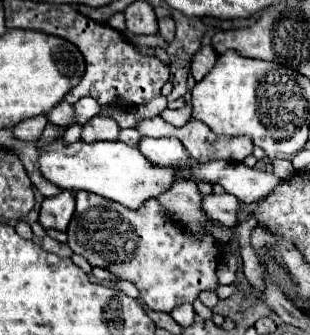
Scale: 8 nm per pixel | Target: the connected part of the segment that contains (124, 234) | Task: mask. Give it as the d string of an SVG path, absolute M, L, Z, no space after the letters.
M78 191L76 211L74 211L74 217L70 219L66 235L68 235L68 247L76 255L82 255L92 267L104 267L116 277L134 283L142 299L154 311L170 313L176 305L192 303L202 291L216 291L218 287L216 267L220 261L220 249L218 249L216 239L202 237L202 241L194 241L194 237L186 237L186 233L182 233L178 225L170 225L170 221L166 221L166 213L162 213L162 205L158 205L156 199L146 201L136 211L130 211L128 207L118 205L110 199L98 197L94 193Z

